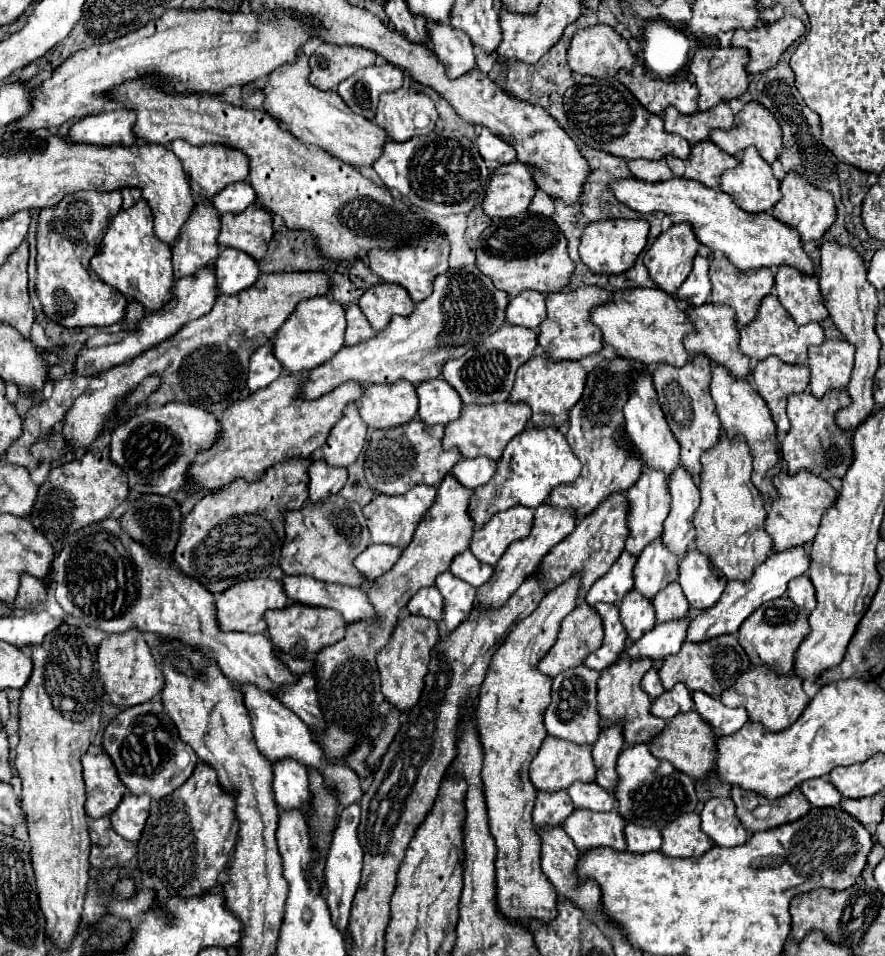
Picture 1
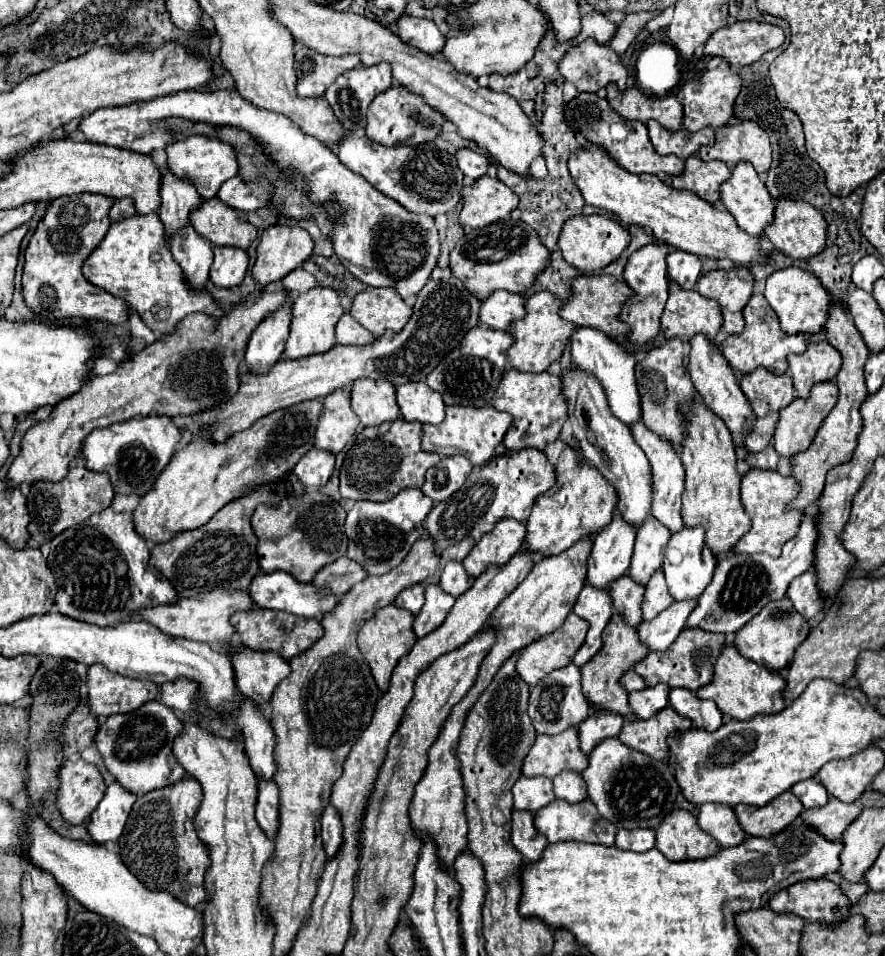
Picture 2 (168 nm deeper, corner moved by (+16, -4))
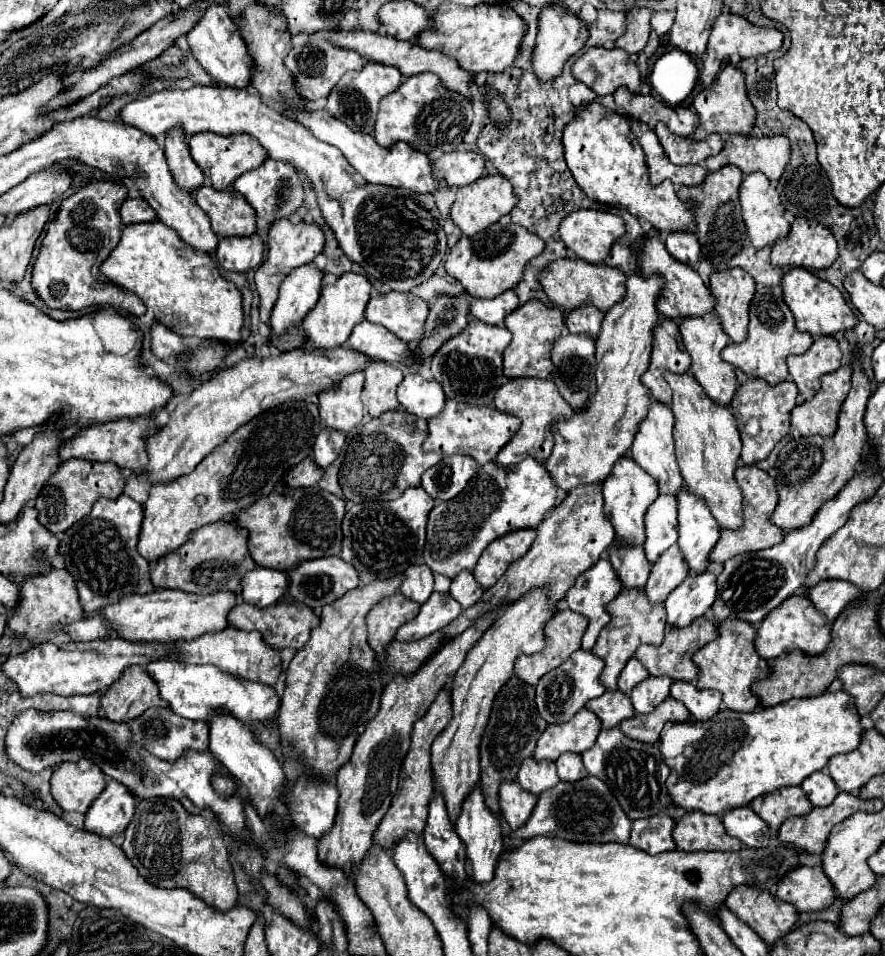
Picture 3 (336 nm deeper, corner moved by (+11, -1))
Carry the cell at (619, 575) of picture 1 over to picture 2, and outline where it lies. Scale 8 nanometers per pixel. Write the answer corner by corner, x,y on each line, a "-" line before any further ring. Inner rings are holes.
614,515
612,523
594,539
586,579
594,587
608,587
610,581
626,575
634,541
636,529
632,529
632,525
624,525
624,521

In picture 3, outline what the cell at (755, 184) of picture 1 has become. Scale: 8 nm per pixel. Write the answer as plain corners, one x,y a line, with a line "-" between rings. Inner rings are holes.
747,174
739,186
739,200
747,236
755,248
771,246
789,234
789,222
783,218
779,194
765,174

